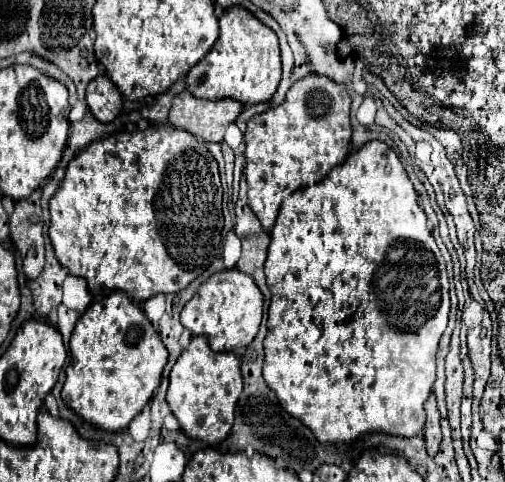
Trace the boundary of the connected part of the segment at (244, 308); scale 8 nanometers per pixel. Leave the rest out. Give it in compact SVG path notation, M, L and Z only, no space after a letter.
M221 270L209 276L197 290L197 294L185 304L181 310L181 324L193 334L193 336L207 336L211 350L235 350L241 346L251 344L255 338L259 324L263 316L263 294L257 288L255 280L233 270Z

